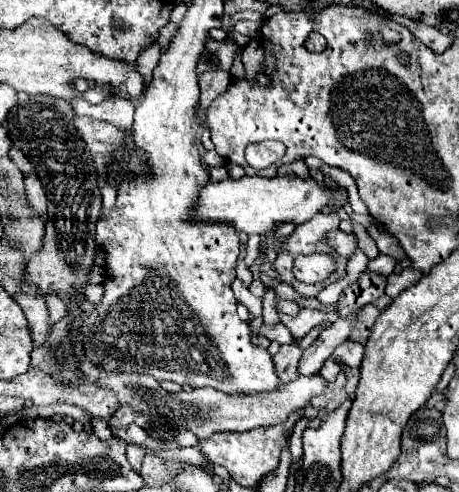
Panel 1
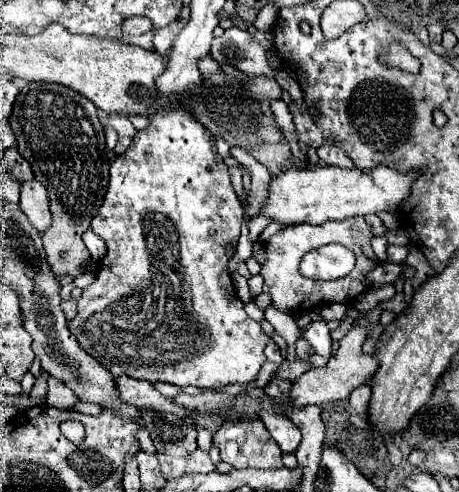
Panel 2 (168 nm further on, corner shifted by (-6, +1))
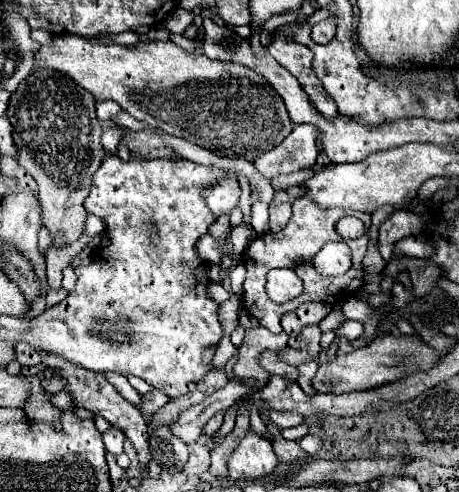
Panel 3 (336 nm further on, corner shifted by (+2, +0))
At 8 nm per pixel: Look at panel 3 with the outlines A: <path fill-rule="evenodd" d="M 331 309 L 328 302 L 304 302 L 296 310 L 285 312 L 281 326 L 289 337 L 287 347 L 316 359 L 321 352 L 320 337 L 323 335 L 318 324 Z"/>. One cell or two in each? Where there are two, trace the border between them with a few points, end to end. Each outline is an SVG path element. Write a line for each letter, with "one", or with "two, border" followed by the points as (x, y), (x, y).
A: two, border (317, 325), (308, 325), (297, 335), (289, 337)

